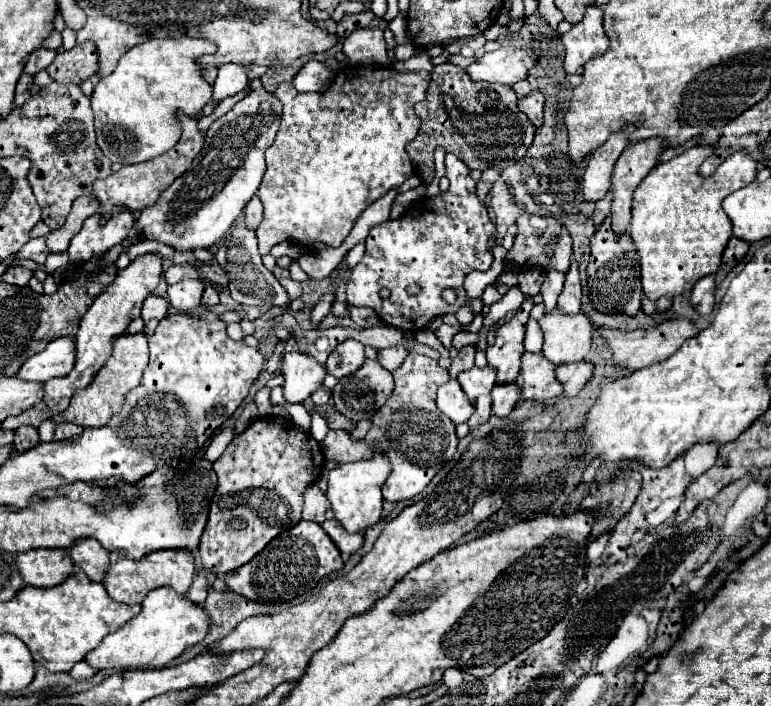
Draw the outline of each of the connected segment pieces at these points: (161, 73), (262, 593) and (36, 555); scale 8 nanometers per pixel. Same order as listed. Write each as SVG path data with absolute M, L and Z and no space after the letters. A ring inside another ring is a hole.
M147 39L131 47L115 71L103 77L91 95L95 133L101 151L119 163L143 163L169 151L181 135L175 111L197 117L211 99L211 85L201 77L197 57L215 51L205 39Z
M299 521L291 529L271 539L267 547L261 553L257 553L247 565L241 565L239 569L227 573L225 583L229 591L235 591L237 595L249 601L271 605L293 601L301 595L311 593L325 575L335 573L341 567L343 567L341 553L331 543L331 539L327 539L327 533L321 531L319 523Z
M31 549L17 553L17 567L23 583L33 587L53 587L75 569L65 549Z

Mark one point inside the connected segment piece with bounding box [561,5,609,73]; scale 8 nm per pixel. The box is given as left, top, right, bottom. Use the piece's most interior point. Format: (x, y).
(586, 38)

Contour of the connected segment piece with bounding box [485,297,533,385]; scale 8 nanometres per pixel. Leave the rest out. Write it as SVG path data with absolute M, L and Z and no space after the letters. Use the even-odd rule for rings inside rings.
M531 297L523 301L515 317L507 323L503 323L495 333L493 347L487 347L487 365L497 369L497 383L509 385L515 383L519 375L519 359L523 355L523 337L525 337L525 325L529 319L529 311L533 307Z

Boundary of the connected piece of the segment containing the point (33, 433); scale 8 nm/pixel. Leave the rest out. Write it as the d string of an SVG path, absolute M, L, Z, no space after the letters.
M21 425L19 429L15 429L13 449L15 449L17 453L23 453L23 451L35 447L35 443L39 443L37 429L33 429L33 427L29 427L29 425Z

